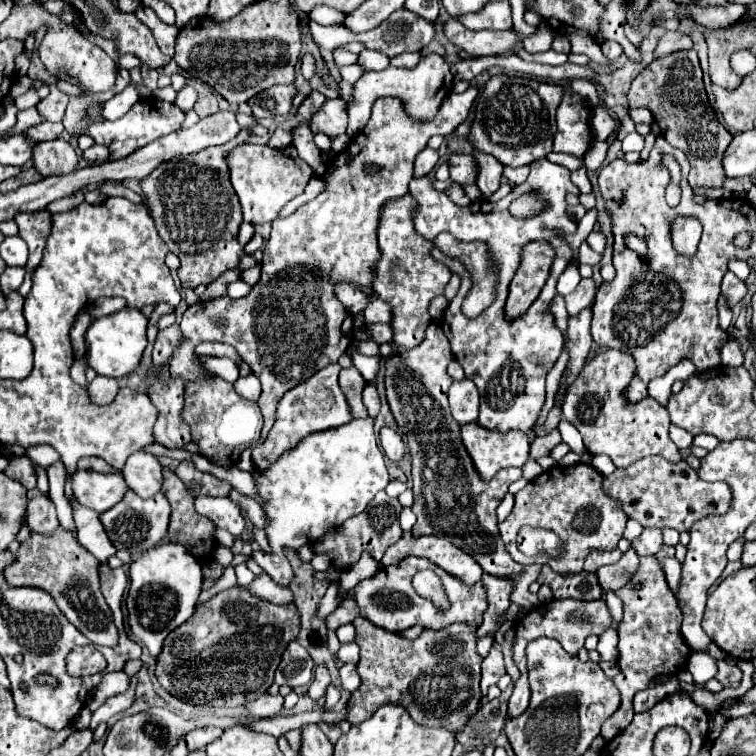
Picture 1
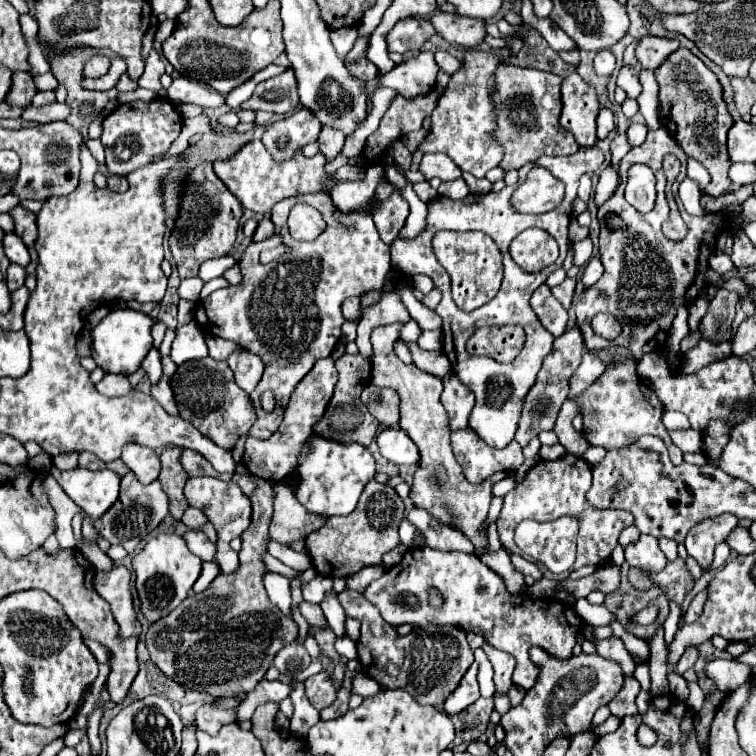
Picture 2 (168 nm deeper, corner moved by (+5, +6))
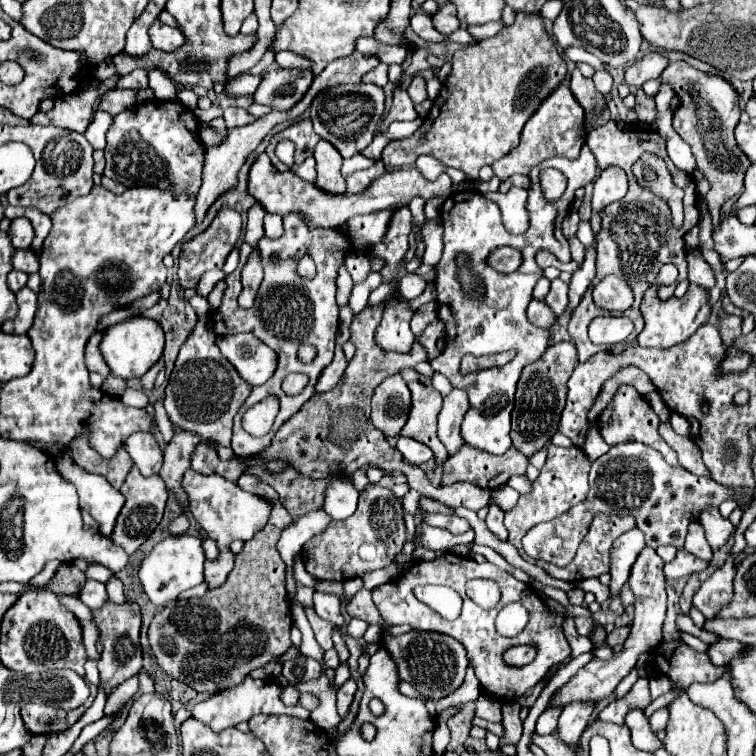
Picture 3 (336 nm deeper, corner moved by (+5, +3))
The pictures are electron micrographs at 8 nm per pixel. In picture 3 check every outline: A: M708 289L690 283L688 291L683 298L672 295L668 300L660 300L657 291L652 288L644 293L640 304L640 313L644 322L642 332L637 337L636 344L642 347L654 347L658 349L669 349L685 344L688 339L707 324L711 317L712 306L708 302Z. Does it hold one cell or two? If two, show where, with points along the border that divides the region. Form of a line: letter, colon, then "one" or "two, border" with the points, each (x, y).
A: one

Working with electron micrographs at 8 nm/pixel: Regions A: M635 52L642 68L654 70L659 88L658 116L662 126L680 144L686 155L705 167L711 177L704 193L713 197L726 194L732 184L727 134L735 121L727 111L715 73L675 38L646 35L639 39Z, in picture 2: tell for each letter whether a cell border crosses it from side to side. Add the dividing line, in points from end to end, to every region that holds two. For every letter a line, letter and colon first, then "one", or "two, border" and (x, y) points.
A: two, border (681, 46), (674, 50), (655, 70)

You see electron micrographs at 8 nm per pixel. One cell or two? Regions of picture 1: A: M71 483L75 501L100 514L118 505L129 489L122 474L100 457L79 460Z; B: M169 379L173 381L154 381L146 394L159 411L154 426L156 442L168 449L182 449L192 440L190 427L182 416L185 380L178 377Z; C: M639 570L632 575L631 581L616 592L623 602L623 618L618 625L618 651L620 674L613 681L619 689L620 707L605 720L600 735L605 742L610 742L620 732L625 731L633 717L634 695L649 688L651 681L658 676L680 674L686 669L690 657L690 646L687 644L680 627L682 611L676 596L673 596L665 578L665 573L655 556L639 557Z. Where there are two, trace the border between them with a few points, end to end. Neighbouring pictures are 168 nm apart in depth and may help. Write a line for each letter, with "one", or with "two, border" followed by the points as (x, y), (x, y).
A: two, border (76, 470), (91, 469), (104, 473), (118, 473)
B: one
C: one

